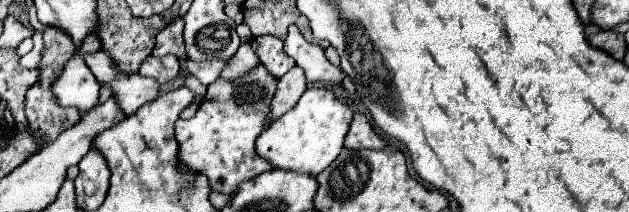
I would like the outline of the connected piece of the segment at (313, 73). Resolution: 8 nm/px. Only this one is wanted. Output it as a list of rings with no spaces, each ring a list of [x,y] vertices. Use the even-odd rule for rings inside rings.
[[[295,25],[289,27],[289,35],[285,39],[283,49],[305,71],[305,77],[309,83],[329,81],[329,85],[333,85],[333,83],[341,83],[345,77],[345,73],[341,69],[337,69],[335,65],[331,65],[325,59],[323,49],[319,45],[313,45],[303,39],[303,35],[299,33],[299,29]]]

